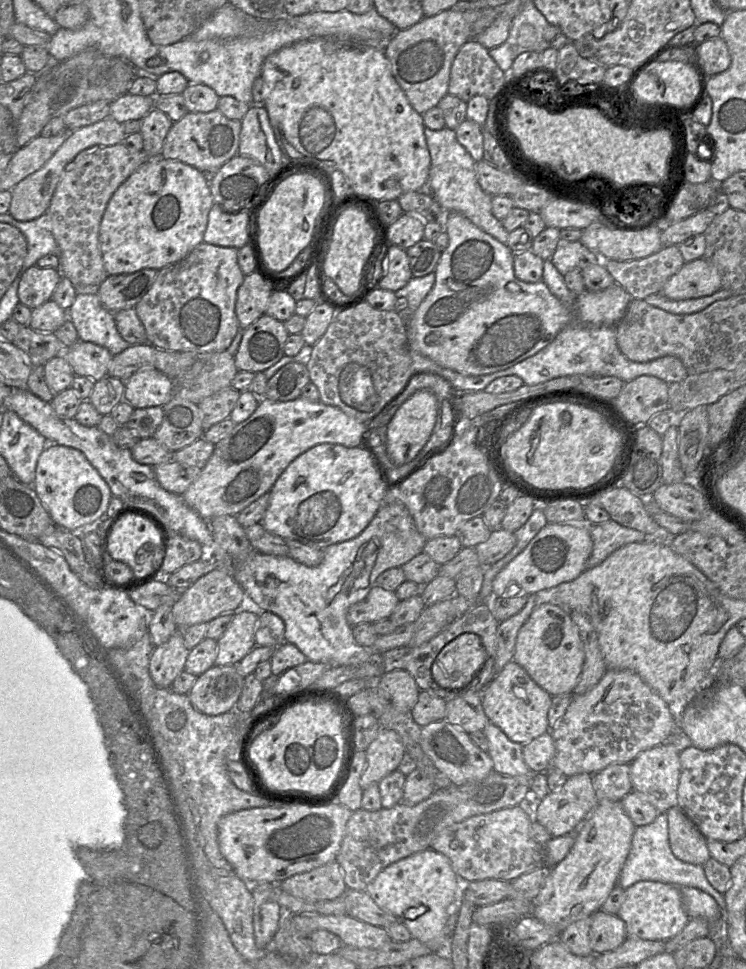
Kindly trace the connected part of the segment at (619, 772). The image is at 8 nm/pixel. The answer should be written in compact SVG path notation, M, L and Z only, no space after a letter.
M612 764L593 775L593 786L599 801L620 802L633 791L630 764Z

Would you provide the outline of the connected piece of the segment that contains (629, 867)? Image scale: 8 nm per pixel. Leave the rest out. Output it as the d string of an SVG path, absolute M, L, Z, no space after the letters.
M660 813L656 819L644 826L636 827L635 832L632 838L632 844L630 848L630 853L622 867L620 872L618 883L620 887L624 890L628 889L631 885L639 882L639 881L657 881L663 882L666 884L670 884L676 887L693 887L697 888L710 896L712 896L717 903L719 904L720 908L723 911L724 917L724 895L718 892L707 880L703 866L686 863L678 859L671 851L670 844L669 844L669 832L668 832L668 819L666 813Z

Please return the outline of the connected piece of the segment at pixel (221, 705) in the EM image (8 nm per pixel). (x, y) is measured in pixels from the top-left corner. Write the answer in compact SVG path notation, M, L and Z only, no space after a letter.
M214 665L196 678L188 697L197 711L217 716L235 710L243 684L235 665Z

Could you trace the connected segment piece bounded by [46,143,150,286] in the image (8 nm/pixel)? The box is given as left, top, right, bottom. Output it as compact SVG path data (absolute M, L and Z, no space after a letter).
M120 143L92 146L80 152L65 167L46 213L59 246L58 270L74 286L99 286L109 276L99 246L102 216L116 189L149 158L143 150L131 152Z

